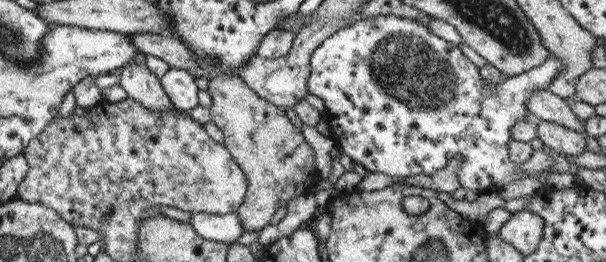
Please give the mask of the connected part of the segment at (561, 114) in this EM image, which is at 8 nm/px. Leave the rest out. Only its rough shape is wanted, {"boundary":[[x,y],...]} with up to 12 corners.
{"boundary":[[549,89],[532,92],[528,107],[544,121],[584,133],[572,108]]}

